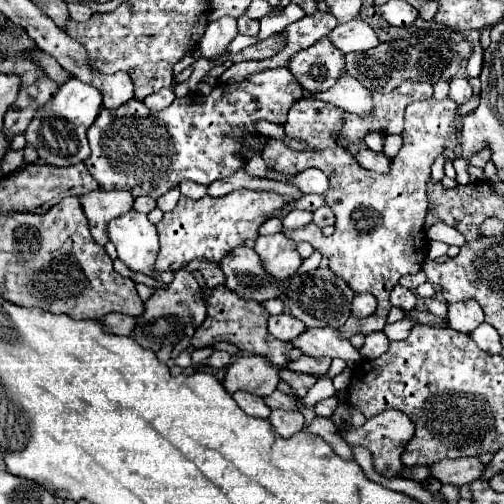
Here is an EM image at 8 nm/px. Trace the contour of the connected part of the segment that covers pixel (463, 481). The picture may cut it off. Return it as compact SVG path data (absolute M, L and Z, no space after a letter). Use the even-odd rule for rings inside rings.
M471 457L469 459L443 459L443 461L431 463L427 467L431 471L431 477L439 479L441 483L455 485L455 487L469 485L471 481L479 479L485 469L477 457L473 457L473 459Z

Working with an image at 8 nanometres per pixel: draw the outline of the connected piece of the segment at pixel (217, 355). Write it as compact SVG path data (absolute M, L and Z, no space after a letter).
M215 351L207 361L209 361L209 365L211 365L211 367L221 369L221 367L227 367L227 365L229 365L231 355L229 355L229 353L223 353L223 351Z

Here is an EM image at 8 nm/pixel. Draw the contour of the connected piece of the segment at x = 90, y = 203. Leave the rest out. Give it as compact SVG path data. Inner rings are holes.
M99 189L99 191L79 197L79 203L89 221L93 239L99 245L105 245L109 241L109 237L105 233L105 223L127 213L133 207L133 195L131 195L131 191L119 191L119 189L101 191Z

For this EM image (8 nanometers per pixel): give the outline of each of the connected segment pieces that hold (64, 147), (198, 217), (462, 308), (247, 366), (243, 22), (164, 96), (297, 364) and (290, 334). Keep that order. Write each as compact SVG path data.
M69 79L65 85L59 87L57 95L47 101L43 107L37 109L35 117L31 119L25 135L27 143L33 145L39 153L39 159L47 165L55 167L69 167L81 163L89 157L89 143L87 143L87 129L95 121L101 111L101 93L93 85L87 85L79 79Z
M239 189L225 197L213 199L185 199L181 197L171 213L165 213L161 223L157 223L159 233L159 255L155 261L157 271L177 271L181 265L203 257L219 263L231 249L243 245L247 239L257 239L259 225L269 217L271 211L283 207L285 201L277 193L259 193L251 189Z
M461 301L461 303L453 303L449 305L449 327L469 335L475 327L479 327L479 323L483 323L483 309L475 303L475 301Z
M241 355L229 365L223 379L223 387L229 393L245 391L255 393L257 397L265 397L275 391L279 381L279 373L271 367L265 357Z
M243 15L243 17L237 19L237 23L239 23L239 33L241 35L251 35L251 37L259 35L259 21L249 19L247 15Z
M161 89L161 91L157 91L157 93L147 95L147 97L143 99L143 103L145 103L151 111L161 111L161 109L169 107L169 105L173 103L173 99L175 99L175 95L173 95L171 89Z
M301 355L297 361L289 361L287 369L289 371L297 371L297 373L307 373L307 375L325 375L329 371L331 359L323 357L323 359L313 359L307 355Z
M281 313L275 317L269 317L269 333L281 341L293 341L295 337L299 337L307 327L303 323L299 323L295 317L291 317L289 313Z

